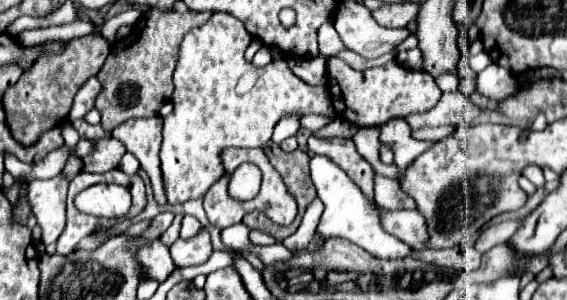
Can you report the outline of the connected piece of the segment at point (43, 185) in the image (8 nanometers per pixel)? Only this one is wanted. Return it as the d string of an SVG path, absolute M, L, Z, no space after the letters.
M63 173L53 179L35 179L27 185L27 201L37 217L37 225L43 229L43 243L55 243L65 229L65 199L69 181Z

